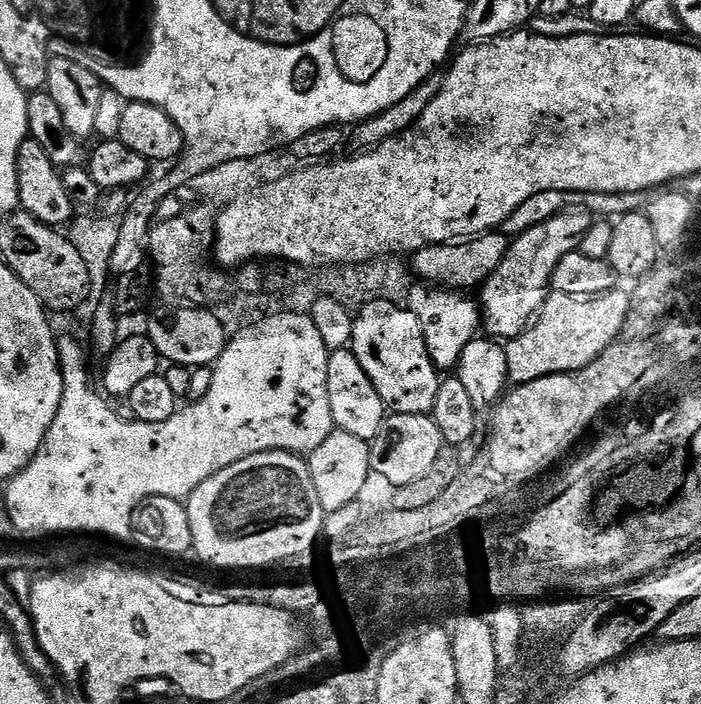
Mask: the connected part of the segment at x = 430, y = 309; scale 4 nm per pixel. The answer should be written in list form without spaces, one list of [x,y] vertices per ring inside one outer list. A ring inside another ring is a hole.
[[[416,282],[411,285],[406,307],[418,322],[422,342],[428,351],[429,359],[432,360],[433,367],[437,370],[455,369],[462,350],[466,350],[466,346],[477,339],[482,313],[477,301],[473,297],[471,300],[468,296],[471,295],[460,290],[433,286],[427,282]]]

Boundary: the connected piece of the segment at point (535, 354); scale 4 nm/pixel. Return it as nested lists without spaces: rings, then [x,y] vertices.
[[[611,288],[597,296],[575,296],[549,291],[531,322],[503,345],[506,370],[513,385],[534,382],[550,374],[582,370],[611,344],[617,343],[626,322],[629,293]]]

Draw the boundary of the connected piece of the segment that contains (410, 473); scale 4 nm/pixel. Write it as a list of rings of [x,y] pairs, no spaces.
[[[401,412],[388,414],[385,415],[378,434],[368,445],[370,466],[373,473],[392,484],[393,489],[401,488],[414,482],[414,478],[422,478],[422,474],[426,474],[426,470],[430,470],[430,466],[434,464],[434,458],[442,455],[444,447],[442,434],[431,415],[419,416]]]

